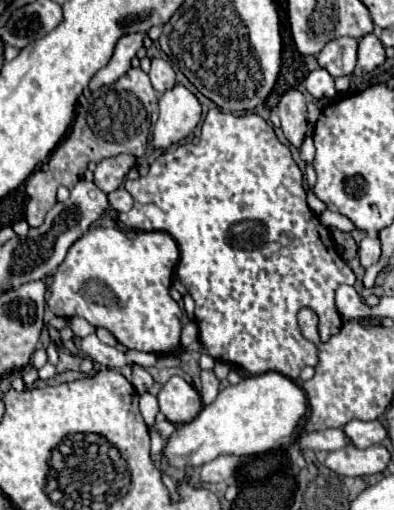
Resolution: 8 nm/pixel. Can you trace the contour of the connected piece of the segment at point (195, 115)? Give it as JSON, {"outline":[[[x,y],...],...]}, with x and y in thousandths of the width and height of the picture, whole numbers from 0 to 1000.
{"outline":[[[449,163],[404,194],[404,233],[388,245],[388,284],[419,292],[480,269],[510,237],[510,225],[515,218],[500,190]]]}

